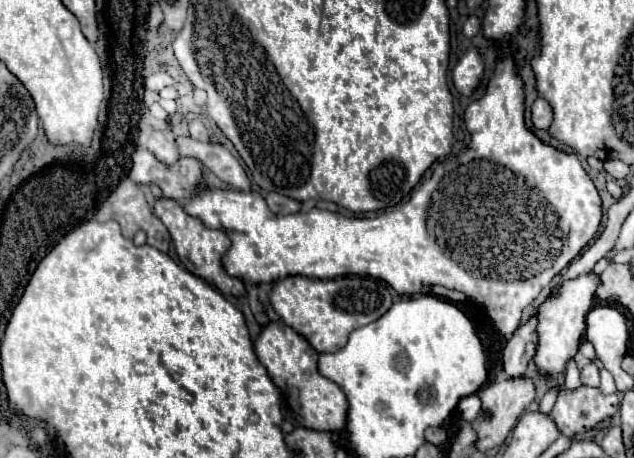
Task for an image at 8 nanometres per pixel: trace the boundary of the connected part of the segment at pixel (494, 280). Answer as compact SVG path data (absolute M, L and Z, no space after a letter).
M502 59L496 65L496 73L488 83L486 95L468 105L464 121L472 135L470 147L474 153L462 153L462 157L452 163L448 159L444 163L436 163L430 179L414 187L412 199L404 203L402 209L386 211L378 217L350 219L324 209L274 215L264 197L256 191L244 193L210 187L198 187L192 191L192 197L182 207L206 227L220 227L226 231L232 247L222 263L232 277L250 279L252 283L272 283L288 275L314 279L370 275L392 285L398 295L416 295L422 293L424 287L442 285L462 291L466 297L480 303L494 327L510 339L520 325L522 311L534 303L538 295L550 287L550 281L594 239L602 221L602 201L576 155L566 155L550 145L544 145L530 129L526 129L524 85L512 59Z

